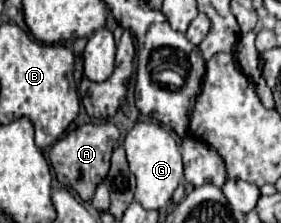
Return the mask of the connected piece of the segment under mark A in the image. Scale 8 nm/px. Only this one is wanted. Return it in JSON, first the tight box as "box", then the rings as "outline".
{"box":[50,123,120,201],"outline":[[[86,123],[74,131],[70,131],[66,137],[62,137],[60,141],[56,141],[56,145],[50,149],[50,163],[52,169],[56,173],[56,177],[60,179],[60,183],[68,189],[72,189],[76,195],[80,195],[80,199],[90,201],[94,197],[94,189],[96,185],[90,183],[100,183],[108,169],[110,169],[110,155],[112,149],[118,141],[120,133],[118,127],[112,123]]]}

